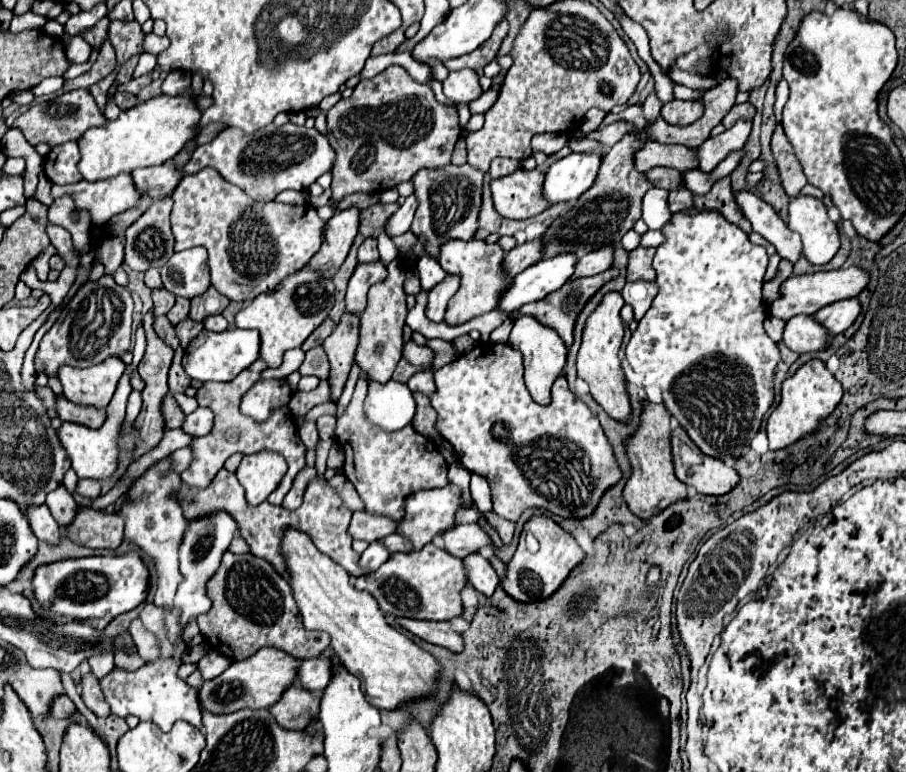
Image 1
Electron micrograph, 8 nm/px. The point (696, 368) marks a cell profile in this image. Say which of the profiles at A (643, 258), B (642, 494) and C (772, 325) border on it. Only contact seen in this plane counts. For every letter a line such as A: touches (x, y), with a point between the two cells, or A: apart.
A: touches (653, 265)
B: touches (666, 409)
C: touches (766, 332)

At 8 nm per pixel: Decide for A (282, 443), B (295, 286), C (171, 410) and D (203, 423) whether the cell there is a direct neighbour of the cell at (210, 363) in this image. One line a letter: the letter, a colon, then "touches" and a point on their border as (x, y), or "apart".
A: touches (229, 380)
B: touches (258, 335)
C: apart
D: apart

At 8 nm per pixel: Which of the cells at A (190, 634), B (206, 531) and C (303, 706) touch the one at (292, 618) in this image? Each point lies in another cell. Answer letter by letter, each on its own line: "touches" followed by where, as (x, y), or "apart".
A: touches (199, 630)
B: touches (207, 581)
C: apart

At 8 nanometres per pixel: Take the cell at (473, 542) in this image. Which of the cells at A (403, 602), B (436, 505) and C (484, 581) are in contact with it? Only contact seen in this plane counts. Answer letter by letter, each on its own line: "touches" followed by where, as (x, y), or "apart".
A: touches (453, 554)
B: touches (448, 530)
C: touches (470, 554)

